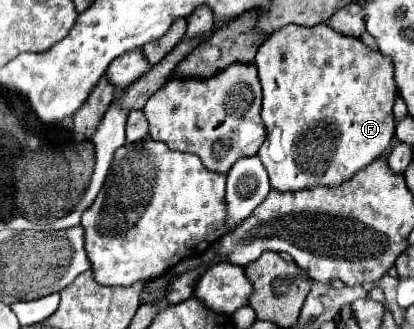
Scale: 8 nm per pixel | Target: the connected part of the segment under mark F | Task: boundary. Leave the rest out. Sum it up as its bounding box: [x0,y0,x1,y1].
[255,23,397,191]

